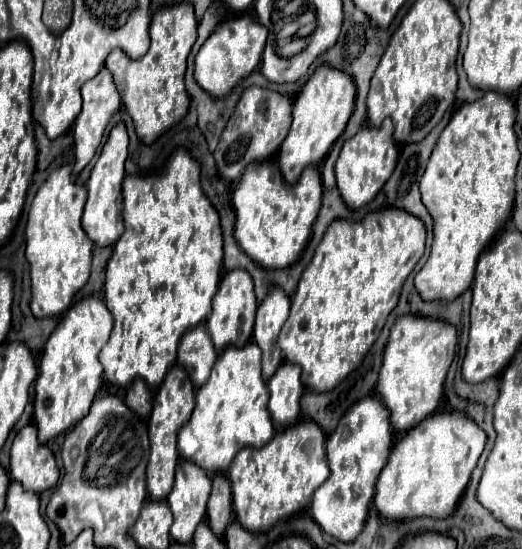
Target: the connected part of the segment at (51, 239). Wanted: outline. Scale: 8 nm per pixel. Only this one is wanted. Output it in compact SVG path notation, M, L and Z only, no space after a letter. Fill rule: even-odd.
M59 165L49 171L47 179L39 187L27 221L27 249L31 275L31 311L35 317L53 317L63 313L71 305L71 297L87 283L91 275L91 251L93 241L81 227L81 213L87 199L87 189L77 185L71 177L69 165Z

